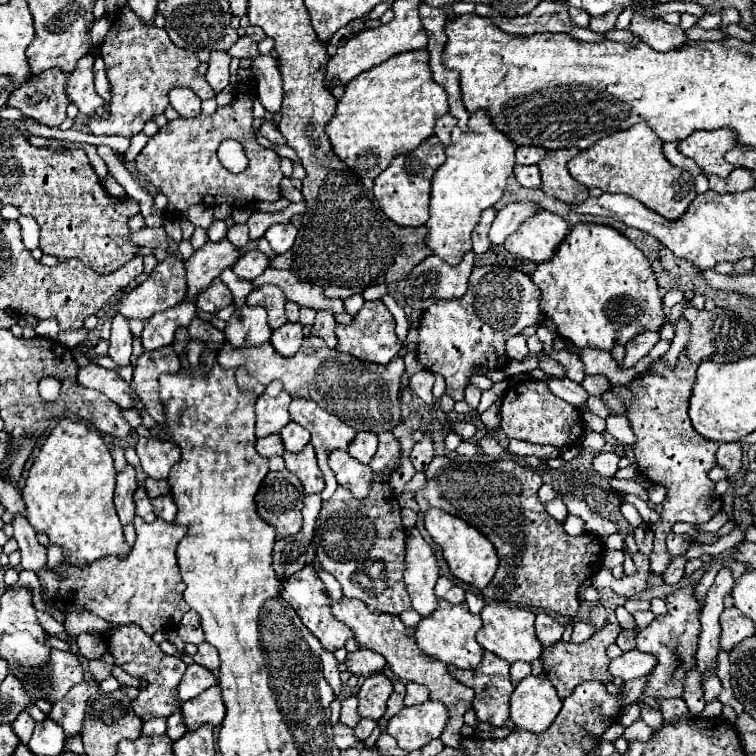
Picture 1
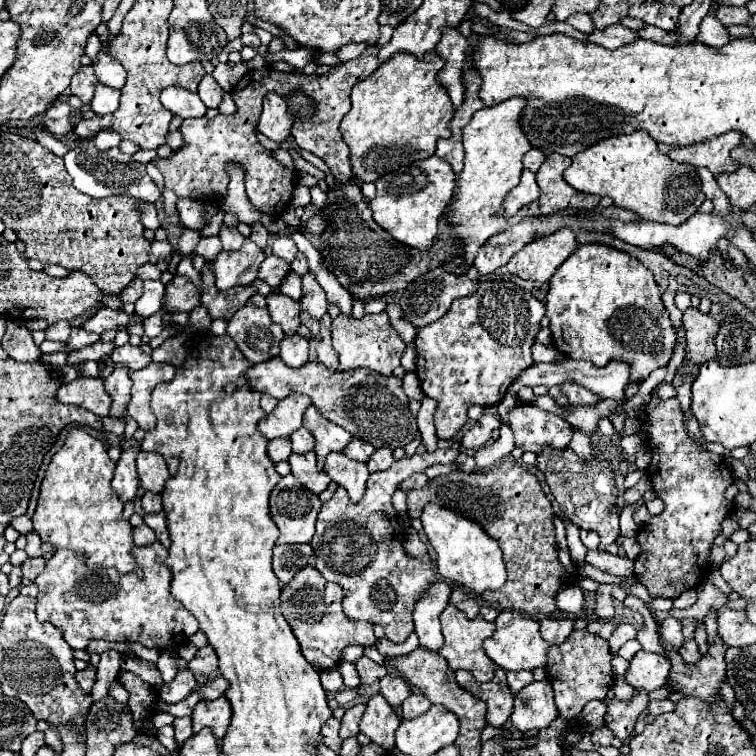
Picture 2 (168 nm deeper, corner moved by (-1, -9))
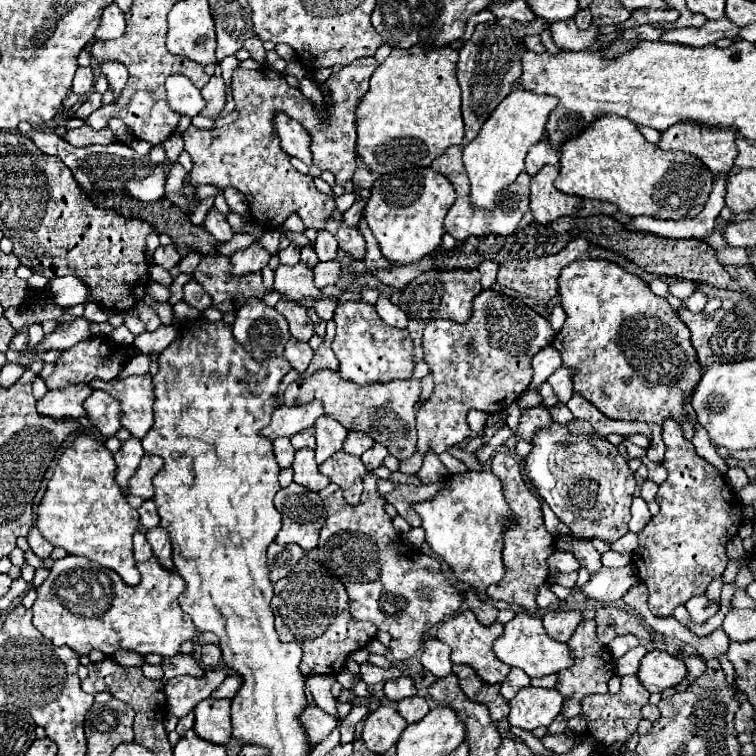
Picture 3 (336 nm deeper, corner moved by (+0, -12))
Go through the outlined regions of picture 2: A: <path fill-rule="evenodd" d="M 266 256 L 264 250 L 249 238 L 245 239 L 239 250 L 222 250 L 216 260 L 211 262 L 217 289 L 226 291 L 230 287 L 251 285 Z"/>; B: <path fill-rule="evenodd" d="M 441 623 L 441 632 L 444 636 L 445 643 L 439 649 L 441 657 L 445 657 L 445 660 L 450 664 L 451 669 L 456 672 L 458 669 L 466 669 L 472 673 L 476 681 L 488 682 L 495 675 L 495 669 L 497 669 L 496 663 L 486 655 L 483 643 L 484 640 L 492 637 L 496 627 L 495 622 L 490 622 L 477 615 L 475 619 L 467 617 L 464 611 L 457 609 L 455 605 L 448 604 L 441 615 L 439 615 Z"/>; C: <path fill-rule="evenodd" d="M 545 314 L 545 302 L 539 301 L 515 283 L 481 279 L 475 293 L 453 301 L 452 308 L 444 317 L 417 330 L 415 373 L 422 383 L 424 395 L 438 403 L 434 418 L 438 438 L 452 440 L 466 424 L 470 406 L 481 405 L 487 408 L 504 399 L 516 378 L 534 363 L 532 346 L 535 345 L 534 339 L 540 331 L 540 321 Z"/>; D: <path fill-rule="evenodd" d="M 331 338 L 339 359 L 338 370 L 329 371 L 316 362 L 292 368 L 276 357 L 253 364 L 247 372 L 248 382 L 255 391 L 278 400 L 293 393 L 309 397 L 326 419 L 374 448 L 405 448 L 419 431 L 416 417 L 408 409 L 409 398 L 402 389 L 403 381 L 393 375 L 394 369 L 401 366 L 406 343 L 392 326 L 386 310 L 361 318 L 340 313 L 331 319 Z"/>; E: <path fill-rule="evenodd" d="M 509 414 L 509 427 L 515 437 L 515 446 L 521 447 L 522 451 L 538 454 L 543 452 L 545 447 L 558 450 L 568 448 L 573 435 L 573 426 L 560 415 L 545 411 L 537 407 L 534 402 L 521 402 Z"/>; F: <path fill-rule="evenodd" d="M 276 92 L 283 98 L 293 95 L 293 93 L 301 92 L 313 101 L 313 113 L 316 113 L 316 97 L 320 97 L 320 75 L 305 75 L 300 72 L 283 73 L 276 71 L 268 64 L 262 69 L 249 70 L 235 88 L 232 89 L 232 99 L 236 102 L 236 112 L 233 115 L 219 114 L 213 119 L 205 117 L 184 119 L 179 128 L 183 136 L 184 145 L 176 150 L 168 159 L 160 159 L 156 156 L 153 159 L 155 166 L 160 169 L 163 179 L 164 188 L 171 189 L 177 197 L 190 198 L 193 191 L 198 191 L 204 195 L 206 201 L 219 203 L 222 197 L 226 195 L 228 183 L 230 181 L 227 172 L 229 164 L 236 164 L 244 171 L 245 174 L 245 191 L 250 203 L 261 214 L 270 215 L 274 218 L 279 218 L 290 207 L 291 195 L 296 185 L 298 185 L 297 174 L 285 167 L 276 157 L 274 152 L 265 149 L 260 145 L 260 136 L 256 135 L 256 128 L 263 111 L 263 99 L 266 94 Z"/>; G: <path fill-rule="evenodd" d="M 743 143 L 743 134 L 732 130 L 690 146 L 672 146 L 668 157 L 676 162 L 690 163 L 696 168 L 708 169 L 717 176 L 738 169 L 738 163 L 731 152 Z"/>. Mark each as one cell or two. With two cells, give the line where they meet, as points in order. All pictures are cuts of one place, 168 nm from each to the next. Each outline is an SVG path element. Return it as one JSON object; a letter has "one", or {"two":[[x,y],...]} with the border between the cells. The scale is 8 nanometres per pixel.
{"A":"one","B":"one","C":"one","D":{"two":[[338,370],[344,371],[366,367],[380,374],[392,375]]},"E":"one","F":"one","G":"one"}

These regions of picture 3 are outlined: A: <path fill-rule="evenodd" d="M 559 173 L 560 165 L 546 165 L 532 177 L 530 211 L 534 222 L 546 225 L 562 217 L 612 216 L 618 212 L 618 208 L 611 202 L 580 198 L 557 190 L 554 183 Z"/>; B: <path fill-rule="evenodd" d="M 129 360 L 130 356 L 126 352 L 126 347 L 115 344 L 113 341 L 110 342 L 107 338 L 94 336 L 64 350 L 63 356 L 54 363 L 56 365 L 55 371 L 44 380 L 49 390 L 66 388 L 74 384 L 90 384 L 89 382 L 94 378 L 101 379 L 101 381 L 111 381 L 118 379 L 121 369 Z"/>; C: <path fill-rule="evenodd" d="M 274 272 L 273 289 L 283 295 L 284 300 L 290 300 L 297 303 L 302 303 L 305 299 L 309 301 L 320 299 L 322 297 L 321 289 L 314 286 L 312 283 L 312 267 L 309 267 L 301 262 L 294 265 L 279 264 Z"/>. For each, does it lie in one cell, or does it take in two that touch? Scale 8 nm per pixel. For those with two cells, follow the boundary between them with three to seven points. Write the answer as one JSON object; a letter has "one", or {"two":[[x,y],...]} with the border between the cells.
{"A":"one","B":"one","C":"one"}

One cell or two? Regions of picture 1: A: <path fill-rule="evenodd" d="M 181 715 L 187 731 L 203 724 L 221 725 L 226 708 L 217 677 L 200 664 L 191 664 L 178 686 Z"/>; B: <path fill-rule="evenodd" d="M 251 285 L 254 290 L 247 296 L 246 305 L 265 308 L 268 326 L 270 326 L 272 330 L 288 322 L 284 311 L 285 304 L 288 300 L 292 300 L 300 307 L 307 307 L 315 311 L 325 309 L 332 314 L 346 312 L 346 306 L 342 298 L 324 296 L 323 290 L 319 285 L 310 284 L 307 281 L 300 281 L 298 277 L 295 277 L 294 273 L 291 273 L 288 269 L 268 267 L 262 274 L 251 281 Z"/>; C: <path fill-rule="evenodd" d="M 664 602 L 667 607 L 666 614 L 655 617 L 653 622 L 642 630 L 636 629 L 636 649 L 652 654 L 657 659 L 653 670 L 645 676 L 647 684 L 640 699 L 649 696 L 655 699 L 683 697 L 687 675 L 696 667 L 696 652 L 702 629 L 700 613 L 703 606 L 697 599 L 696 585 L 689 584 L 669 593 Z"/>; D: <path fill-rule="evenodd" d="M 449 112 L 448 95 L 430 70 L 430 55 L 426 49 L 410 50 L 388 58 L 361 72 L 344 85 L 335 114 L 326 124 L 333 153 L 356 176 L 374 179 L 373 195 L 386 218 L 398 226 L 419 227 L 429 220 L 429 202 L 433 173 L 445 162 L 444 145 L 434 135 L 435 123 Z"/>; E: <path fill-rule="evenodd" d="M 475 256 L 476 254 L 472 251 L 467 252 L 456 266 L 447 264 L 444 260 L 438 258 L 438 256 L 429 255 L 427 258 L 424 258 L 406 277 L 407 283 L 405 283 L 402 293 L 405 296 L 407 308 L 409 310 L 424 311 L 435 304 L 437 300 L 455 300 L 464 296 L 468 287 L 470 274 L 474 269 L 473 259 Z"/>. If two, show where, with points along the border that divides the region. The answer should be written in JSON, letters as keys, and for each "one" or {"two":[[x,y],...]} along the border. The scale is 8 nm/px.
{"A":{"two":[[216,684],[207,687],[181,703]]},"B":{"two":[[254,289],[264,284],[275,285],[287,300]]},"C":"one","D":{"two":[[434,135],[427,137],[413,149],[397,155],[374,179]]},"E":"one"}

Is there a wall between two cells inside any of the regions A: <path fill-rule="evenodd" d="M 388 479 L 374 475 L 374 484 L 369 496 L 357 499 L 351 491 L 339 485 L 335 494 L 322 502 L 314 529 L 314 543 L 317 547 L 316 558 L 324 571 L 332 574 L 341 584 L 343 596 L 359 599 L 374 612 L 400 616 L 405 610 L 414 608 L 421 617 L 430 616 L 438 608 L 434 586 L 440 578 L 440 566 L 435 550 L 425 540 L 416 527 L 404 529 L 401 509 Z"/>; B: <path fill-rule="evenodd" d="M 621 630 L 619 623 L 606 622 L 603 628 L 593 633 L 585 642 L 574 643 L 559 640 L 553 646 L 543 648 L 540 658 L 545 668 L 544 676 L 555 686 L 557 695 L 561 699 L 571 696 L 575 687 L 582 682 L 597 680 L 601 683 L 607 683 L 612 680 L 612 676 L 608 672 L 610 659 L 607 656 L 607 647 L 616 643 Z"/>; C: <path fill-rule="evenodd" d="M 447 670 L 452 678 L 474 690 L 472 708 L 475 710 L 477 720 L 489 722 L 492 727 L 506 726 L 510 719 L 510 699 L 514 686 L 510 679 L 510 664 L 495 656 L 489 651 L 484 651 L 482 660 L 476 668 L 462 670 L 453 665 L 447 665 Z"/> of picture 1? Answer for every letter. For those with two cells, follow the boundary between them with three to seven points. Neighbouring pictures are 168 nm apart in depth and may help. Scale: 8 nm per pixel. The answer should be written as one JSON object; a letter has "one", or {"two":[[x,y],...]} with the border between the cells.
{"A":{"two":[[406,529],[404,531],[405,552],[403,557],[405,568],[402,578],[412,607]]},"B":"one","C":"one"}

